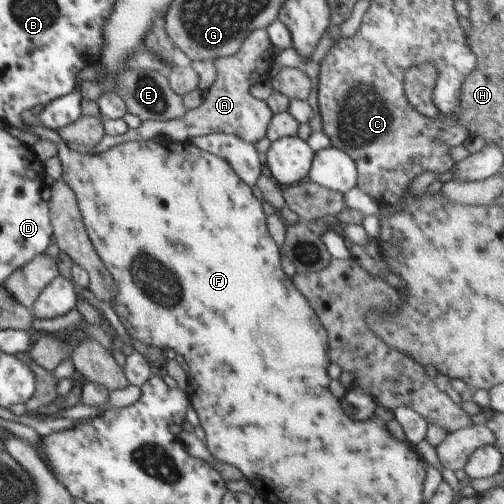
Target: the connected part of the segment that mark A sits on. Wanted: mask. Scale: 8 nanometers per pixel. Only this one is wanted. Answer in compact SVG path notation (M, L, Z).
M265 29L252 31L234 56L213 59L216 77L213 85L202 94L203 104L200 107L188 110L186 115L176 120L144 120L138 128L128 128L128 132L124 134L104 134L102 140L92 148L91 153L100 154L123 142L145 141L166 134L172 141L185 143L209 134L226 133L238 135L243 141L254 145L266 136L268 123L274 114L266 101L250 94L250 86L257 82L267 82L272 77L275 60L273 47Z

